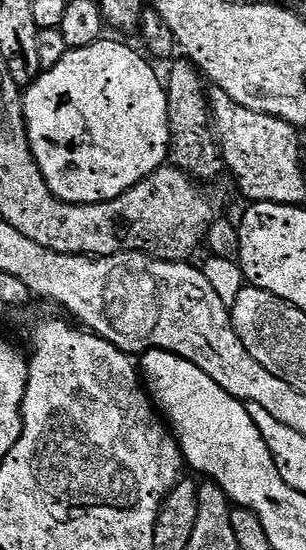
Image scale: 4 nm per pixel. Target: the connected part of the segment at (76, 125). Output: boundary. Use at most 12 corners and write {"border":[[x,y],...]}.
{"border":[[72,48],[25,89],[30,149],[69,204],[167,163],[163,77]]}

